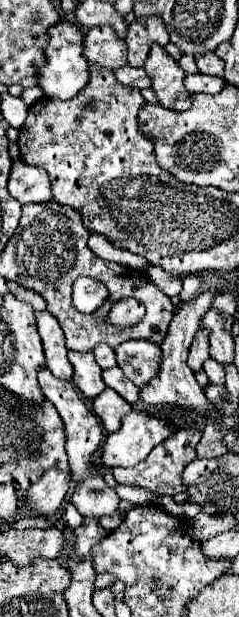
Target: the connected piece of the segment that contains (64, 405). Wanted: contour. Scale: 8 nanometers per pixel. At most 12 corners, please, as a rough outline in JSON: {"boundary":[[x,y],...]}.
{"boundary":[[42,368],[38,382],[56,406],[82,516],[118,510],[94,456],[102,428],[72,382]]}

